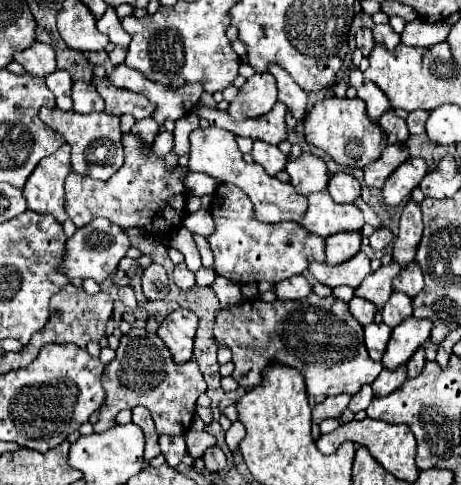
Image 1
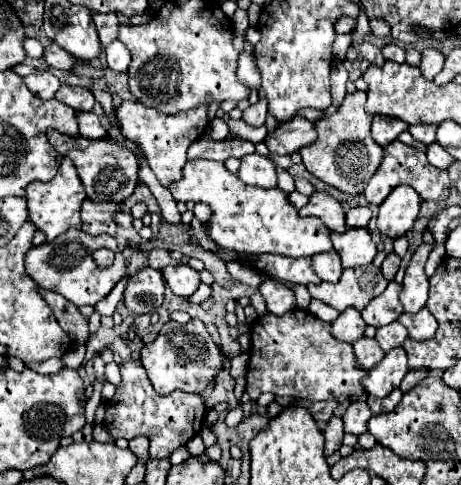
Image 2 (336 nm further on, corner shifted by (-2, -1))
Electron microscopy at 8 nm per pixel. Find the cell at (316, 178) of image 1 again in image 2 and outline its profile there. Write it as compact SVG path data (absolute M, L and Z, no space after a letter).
M314 191L310 195L310 201L306 207L300 209L300 215L316 215L324 221L324 225L332 231L338 231L342 233L346 229L346 223L344 223L344 209L342 205L328 193L320 193L320 191Z

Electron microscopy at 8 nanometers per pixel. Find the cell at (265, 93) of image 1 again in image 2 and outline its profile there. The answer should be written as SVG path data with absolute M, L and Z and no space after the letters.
M258 99L254 105L250 105L250 107L242 113L242 119L244 119L248 125L254 125L254 127L264 125L264 121L266 121L266 103L264 103L264 99Z

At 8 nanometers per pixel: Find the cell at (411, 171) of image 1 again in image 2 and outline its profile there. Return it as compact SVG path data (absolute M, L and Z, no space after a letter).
M408 185L396 187L396 191L392 191L380 205L380 213L376 221L380 233L392 239L406 235L406 231L412 229L418 217L420 201L422 201L420 195L416 195L412 187Z

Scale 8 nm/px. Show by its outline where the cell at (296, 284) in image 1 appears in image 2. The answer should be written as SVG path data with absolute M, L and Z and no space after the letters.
M268 279L264 281L258 291L262 293L262 297L266 299L266 305L268 305L268 311L274 313L274 315L284 315L286 311L294 309L296 307L296 297L294 297L294 291L280 283L280 281L274 281L274 279Z

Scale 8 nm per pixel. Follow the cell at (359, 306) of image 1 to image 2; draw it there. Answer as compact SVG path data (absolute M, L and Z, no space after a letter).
M348 307L348 311L342 311L340 317L332 323L332 335L348 343L354 343L364 337L364 329L366 323L360 317L360 311L356 311L356 307Z

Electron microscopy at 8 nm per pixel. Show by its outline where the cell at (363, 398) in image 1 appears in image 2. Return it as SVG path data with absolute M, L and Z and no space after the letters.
M354 401L350 403L350 407L346 409L342 421L344 421L344 431L346 433L354 433L354 435L362 435L366 431L366 423L372 417L368 405L364 401Z

